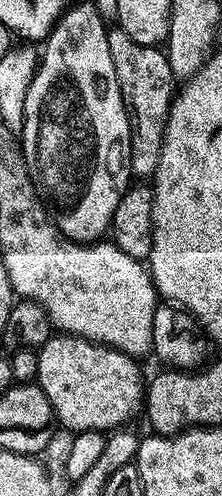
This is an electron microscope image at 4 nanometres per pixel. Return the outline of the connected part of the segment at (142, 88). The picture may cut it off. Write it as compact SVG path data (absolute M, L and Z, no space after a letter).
M119 27L109 28L108 42L110 43L110 59L114 63L114 75L118 75L118 87L122 91L122 99L128 112L128 121L132 124L132 130L130 131L130 167L132 168L132 175L136 179L148 179L155 174L160 162L162 139L166 131L168 112L172 106L174 86L177 84L178 79L172 73L172 68L168 62L168 54L163 48L134 43L134 39L130 39L130 35L126 35L126 31L122 31Z

